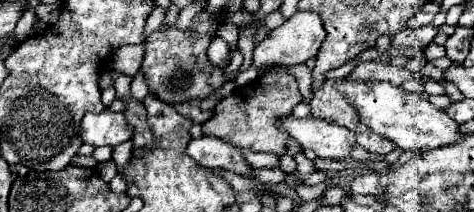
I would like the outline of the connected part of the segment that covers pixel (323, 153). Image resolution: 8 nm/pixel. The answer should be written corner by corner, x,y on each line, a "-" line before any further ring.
294,115
282,117
278,127
304,149
312,149
320,159
348,159
350,149
356,143
356,137
350,133
350,129
312,115
304,119
296,119

